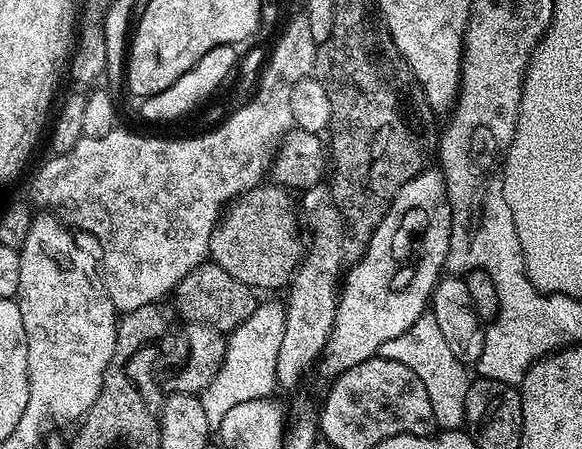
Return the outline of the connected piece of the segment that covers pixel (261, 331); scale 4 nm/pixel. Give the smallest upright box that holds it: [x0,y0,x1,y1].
[198,302,285,429]

